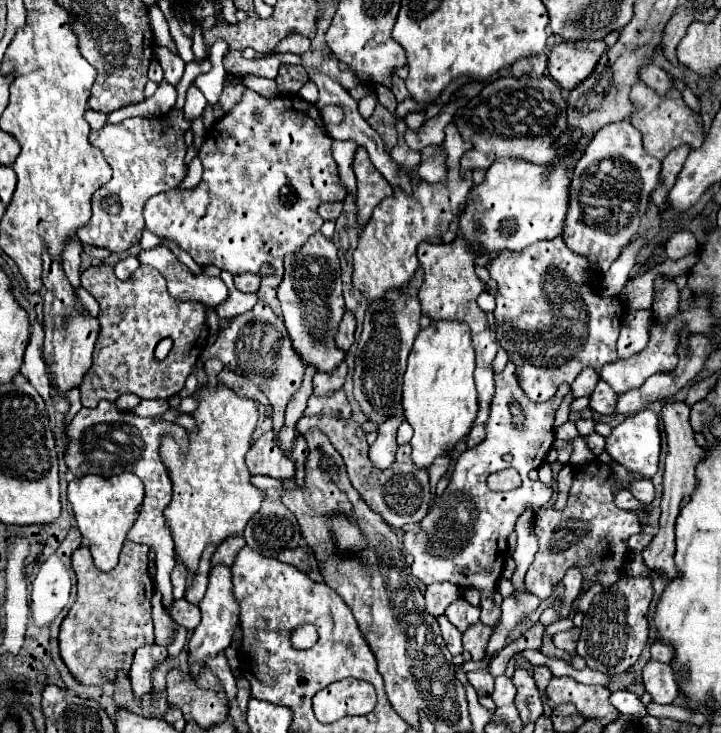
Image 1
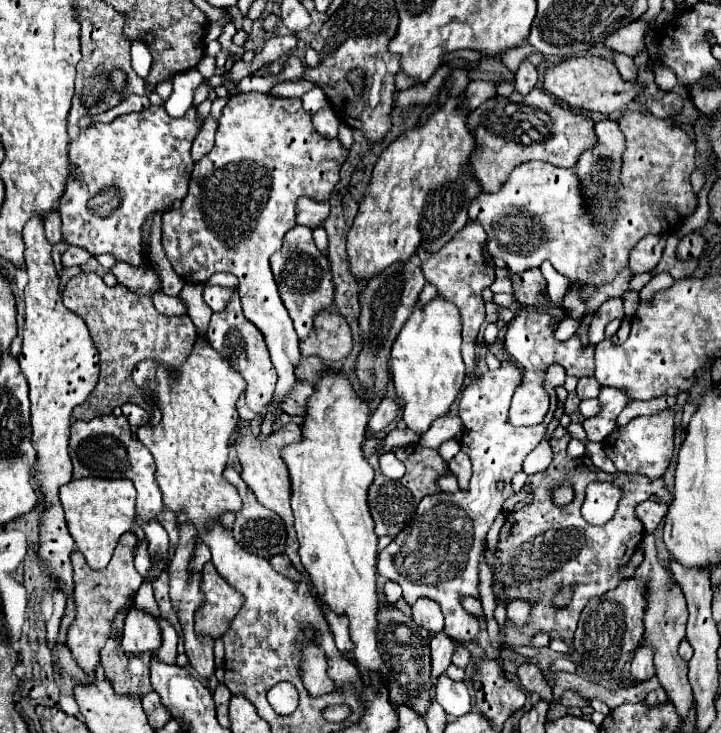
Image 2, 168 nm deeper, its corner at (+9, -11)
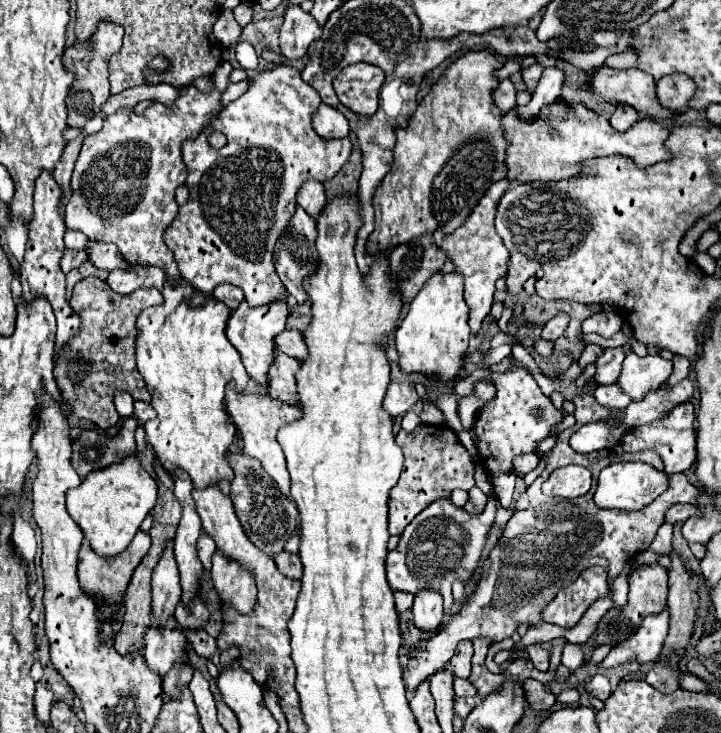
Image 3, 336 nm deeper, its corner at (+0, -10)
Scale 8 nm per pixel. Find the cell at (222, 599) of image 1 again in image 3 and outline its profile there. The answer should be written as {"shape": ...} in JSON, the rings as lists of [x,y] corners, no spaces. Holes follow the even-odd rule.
{"shape":[[[220,550],[212,556],[212,582],[222,602],[230,602],[238,612],[254,608],[258,590],[252,572]]]}

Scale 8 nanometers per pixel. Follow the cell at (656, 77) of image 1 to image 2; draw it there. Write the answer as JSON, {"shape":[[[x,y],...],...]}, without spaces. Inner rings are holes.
{"shape":[[[617,53],[615,55],[615,67],[619,69],[619,73],[621,73],[621,77],[625,79],[625,81],[635,81],[635,77],[637,77],[637,67],[635,67],[635,63],[633,63],[633,59],[631,57],[627,57],[627,55],[623,55],[623,53]]]}

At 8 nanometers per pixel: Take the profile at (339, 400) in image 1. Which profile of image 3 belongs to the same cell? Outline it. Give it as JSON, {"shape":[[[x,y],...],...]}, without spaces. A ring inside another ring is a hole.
{"shape":[[[276,350],[276,358],[268,370],[268,392],[272,398],[278,398],[288,404],[298,404],[298,390],[294,378],[298,366],[300,362],[296,358]]]}

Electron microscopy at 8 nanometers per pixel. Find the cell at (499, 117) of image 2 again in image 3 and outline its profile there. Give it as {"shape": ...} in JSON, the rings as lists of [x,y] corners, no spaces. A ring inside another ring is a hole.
{"shape":[[[556,100],[550,106],[544,106],[540,116],[530,122],[520,120],[516,116],[516,110],[510,110],[508,114],[502,116],[502,124],[504,124],[504,136],[510,142],[506,158],[508,166],[506,178],[510,182],[534,182],[534,180],[550,182],[550,180],[570,178],[582,172],[586,160],[600,156],[620,154],[632,158],[632,162],[636,162],[636,166],[640,168],[672,158],[664,146],[670,128],[650,118],[642,118],[626,132],[616,132],[602,114],[596,114],[594,110],[588,110],[582,104],[570,104],[564,100]]]}

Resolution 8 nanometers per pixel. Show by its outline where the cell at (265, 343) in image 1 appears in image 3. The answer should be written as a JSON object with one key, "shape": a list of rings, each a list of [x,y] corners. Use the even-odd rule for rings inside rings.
{"shape":[[[240,302],[240,306],[232,312],[228,320],[228,340],[240,352],[242,364],[246,366],[248,376],[262,388],[268,386],[268,368],[272,364],[272,350],[274,350],[274,336],[286,328],[288,306],[286,302],[270,302],[268,306],[248,306],[248,302]]]}

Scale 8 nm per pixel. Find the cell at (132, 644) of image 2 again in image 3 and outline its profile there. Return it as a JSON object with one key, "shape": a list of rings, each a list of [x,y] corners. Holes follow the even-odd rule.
{"shape":[[[174,542],[164,548],[164,554],[152,572],[152,618],[160,622],[166,622],[174,614],[174,608],[182,596],[172,546]]]}

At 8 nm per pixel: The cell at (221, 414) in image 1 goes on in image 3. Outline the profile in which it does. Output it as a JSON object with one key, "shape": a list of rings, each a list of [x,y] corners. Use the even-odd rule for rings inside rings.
{"shape":[[[166,276],[164,302],[142,310],[138,316],[136,364],[152,394],[150,404],[158,414],[144,424],[144,430],[160,464],[170,474],[176,468],[186,470],[196,486],[210,486],[220,478],[232,480],[226,452],[234,440],[236,426],[224,406],[226,384],[236,382],[238,392],[244,392],[250,378],[238,350],[224,334],[232,310],[212,296],[202,306],[192,308],[188,302],[194,292],[196,288],[184,278],[172,284]]]}

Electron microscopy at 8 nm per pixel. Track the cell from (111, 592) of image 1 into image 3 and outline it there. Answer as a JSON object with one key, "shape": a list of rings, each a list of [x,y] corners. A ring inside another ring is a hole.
{"shape":[[[142,530],[136,532],[136,536],[132,538],[132,542],[128,544],[128,550],[124,550],[124,554],[118,554],[116,558],[100,558],[90,544],[84,540],[82,548],[80,548],[80,556],[78,556],[78,578],[80,578],[80,586],[90,592],[90,594],[102,594],[106,600],[106,606],[112,606],[112,602],[118,602],[124,598],[124,592],[128,588],[130,576],[134,572],[134,568],[140,564],[140,560],[146,556],[146,552],[150,550],[150,536]]]}

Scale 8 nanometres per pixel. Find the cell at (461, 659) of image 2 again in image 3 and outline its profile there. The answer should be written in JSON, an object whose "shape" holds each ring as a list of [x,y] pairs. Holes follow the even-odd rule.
{"shape":[[[464,640],[464,642],[460,642],[460,646],[456,646],[456,652],[454,652],[452,660],[450,660],[450,668],[452,668],[454,676],[468,678],[470,660],[472,660],[472,642]]]}

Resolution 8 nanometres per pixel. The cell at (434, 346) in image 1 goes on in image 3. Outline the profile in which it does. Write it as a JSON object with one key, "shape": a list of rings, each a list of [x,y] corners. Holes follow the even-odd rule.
{"shape":[[[440,270],[428,278],[416,298],[410,302],[410,310],[396,330],[398,364],[402,372],[424,372],[432,380],[452,382],[464,364],[464,352],[468,348],[468,304],[464,302],[464,280],[456,272],[442,274]]]}

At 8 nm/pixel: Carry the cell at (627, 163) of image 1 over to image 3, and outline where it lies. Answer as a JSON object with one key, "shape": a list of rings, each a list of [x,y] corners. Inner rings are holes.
{"shape":[[[618,104],[616,110],[614,110],[614,114],[612,114],[612,118],[610,118],[610,124],[612,124],[614,130],[624,132],[624,130],[628,130],[636,120],[638,120],[638,112],[636,112],[632,106],[628,106],[628,104]]]}

